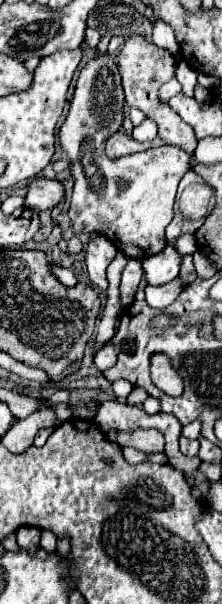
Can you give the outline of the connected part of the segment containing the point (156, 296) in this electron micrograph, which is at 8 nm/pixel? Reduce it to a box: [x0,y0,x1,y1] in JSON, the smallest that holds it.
[145,277,182,309]

